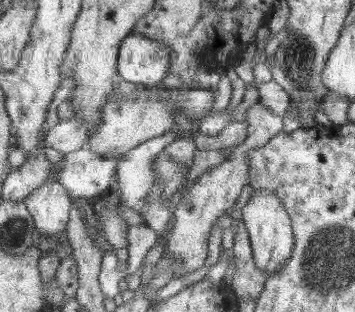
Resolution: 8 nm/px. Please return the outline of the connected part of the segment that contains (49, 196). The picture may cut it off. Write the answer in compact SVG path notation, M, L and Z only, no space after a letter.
M56 167L52 179L25 199L28 211L34 218L38 238L61 237L68 230L74 200L56 179Z

